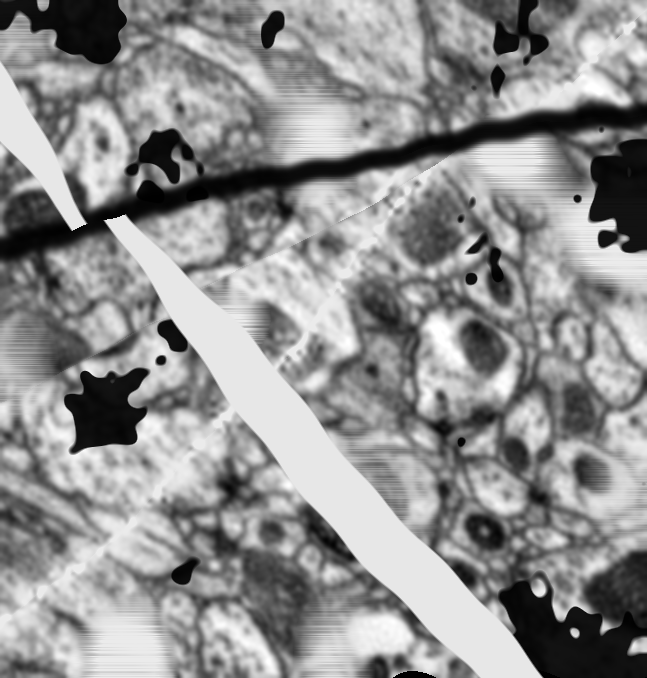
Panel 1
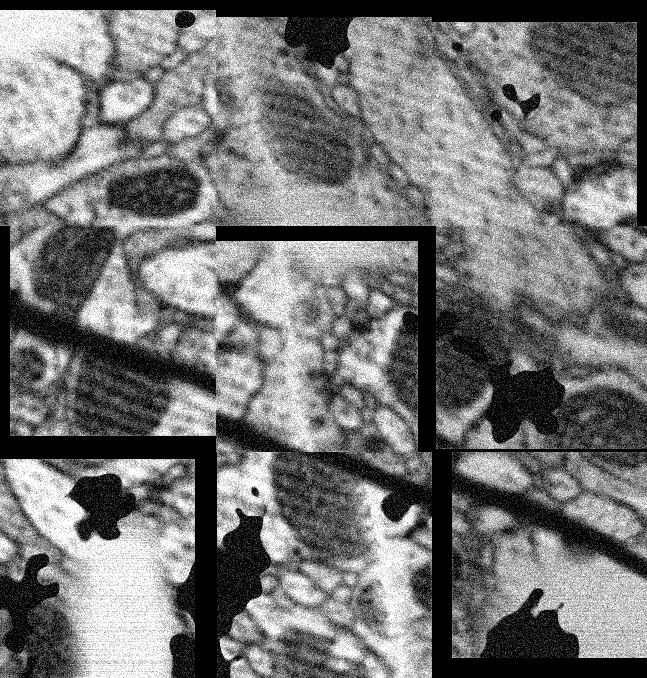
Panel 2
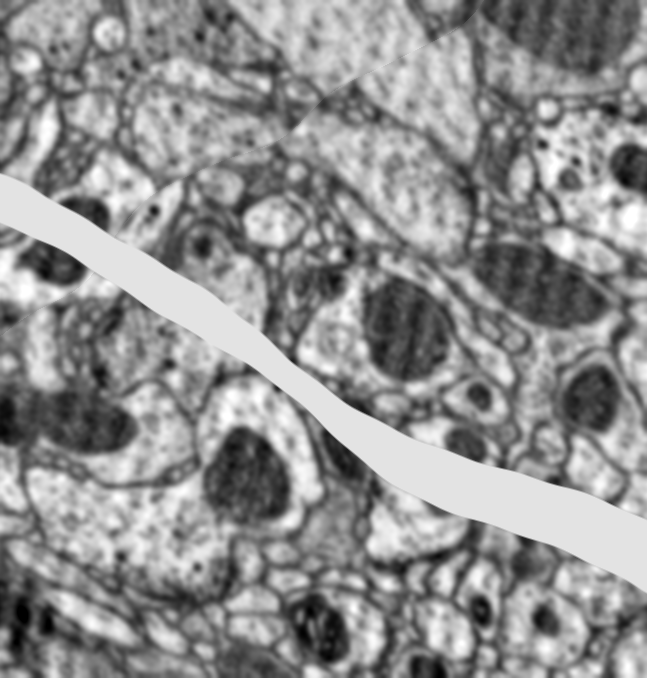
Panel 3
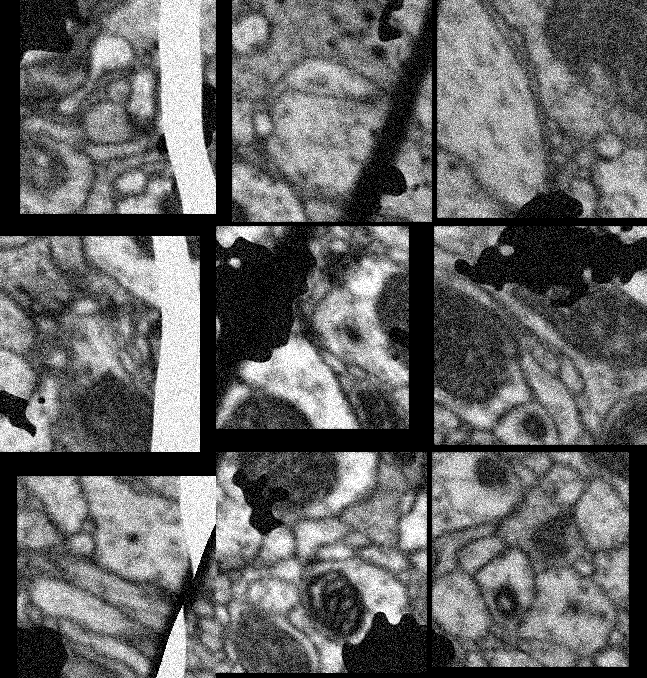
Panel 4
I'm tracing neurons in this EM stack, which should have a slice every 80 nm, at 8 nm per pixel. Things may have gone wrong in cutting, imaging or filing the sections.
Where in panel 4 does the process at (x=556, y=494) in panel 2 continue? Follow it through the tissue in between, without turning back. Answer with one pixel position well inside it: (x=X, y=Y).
(x=561, y=482)

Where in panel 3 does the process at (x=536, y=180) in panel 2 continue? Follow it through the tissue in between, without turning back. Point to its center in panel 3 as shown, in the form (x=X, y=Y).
(x=520, y=176)

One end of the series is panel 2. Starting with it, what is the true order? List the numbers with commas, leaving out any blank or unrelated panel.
2, 4, 3, 1

